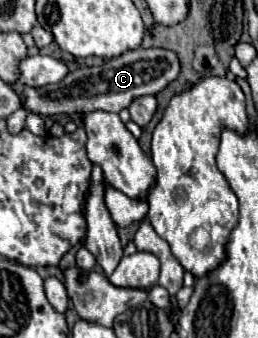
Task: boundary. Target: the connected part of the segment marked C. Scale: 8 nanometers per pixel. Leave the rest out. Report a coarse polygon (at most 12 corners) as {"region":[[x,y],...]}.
{"region":[[137,48],[59,84],[21,86],[27,112],[121,112],[179,76],[179,56]]}

